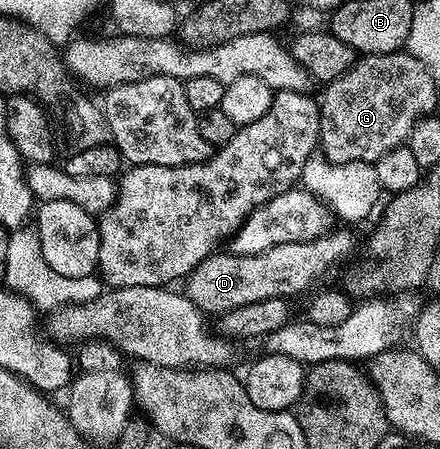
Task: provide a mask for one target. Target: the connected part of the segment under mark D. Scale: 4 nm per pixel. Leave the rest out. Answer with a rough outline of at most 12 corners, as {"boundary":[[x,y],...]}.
{"boundary":[[335,234],[263,254],[214,252],[189,275],[198,310],[292,299],[348,252]]}

